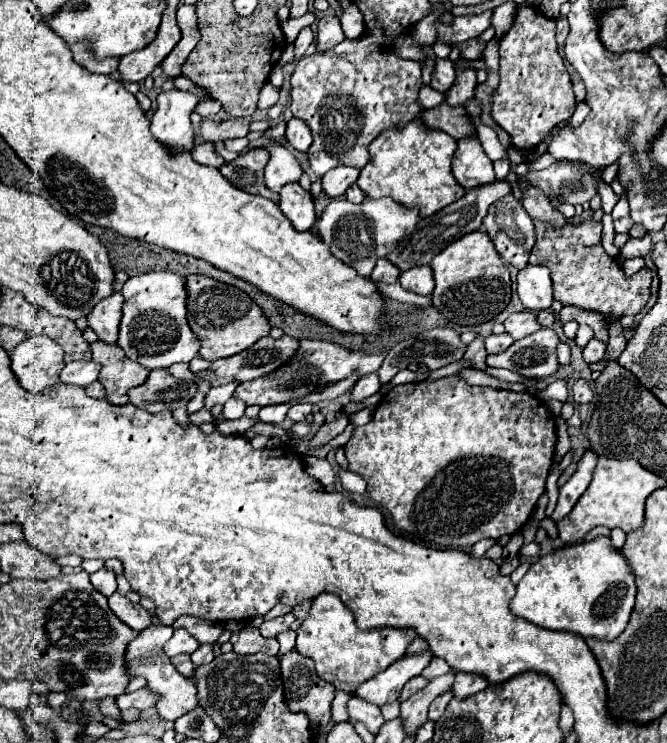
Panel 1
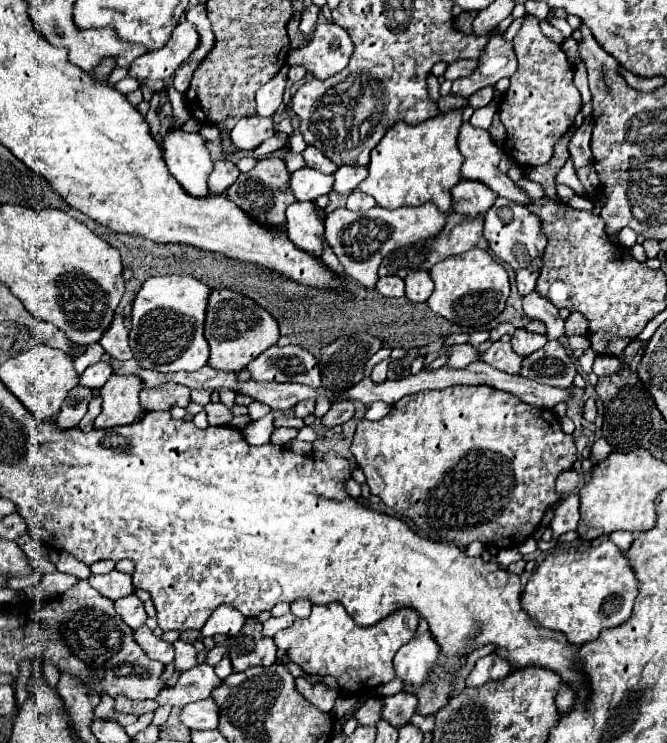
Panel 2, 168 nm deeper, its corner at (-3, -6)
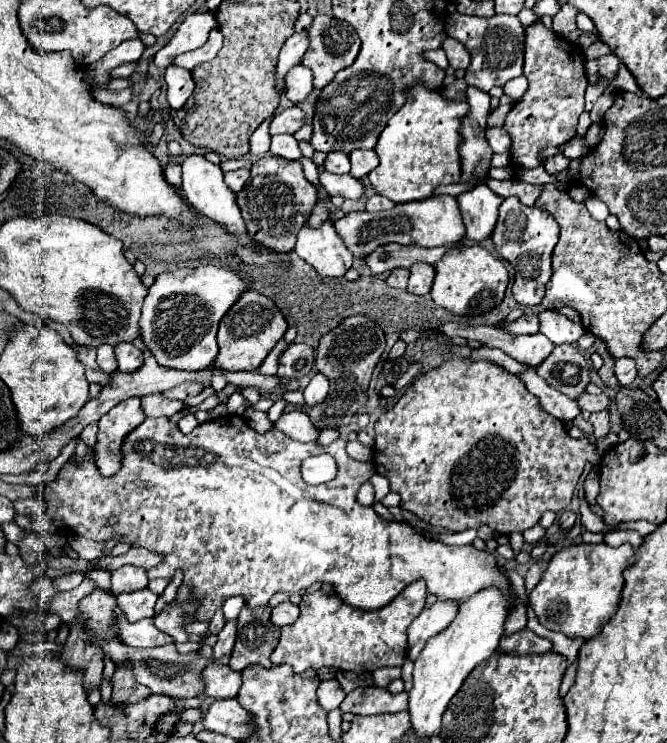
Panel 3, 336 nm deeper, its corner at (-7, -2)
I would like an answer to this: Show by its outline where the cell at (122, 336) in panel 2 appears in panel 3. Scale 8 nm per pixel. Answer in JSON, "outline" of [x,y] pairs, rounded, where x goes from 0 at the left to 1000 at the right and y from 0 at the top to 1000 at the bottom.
{"outline":[[[178,460],[178,466],[172,466],[172,482],[178,487],[178,498],[196,501],[214,490],[217,476],[196,460]]]}

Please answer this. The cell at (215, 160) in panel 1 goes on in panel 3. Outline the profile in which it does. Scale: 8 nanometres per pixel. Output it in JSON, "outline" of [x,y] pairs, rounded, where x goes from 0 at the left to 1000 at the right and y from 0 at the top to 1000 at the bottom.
{"outline":[[[361,226],[361,229],[349,229],[349,231],[337,231],[337,245],[349,258],[358,258],[367,248],[367,242],[373,240],[373,229]]]}

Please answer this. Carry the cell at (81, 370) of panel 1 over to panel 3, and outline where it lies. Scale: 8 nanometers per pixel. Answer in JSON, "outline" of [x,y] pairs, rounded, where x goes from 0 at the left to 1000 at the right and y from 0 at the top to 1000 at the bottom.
{"outline":[[[154,463],[154,466],[145,468],[145,490],[160,503],[166,503],[166,501],[175,498],[175,485],[172,485],[172,476],[169,476],[166,466]]]}

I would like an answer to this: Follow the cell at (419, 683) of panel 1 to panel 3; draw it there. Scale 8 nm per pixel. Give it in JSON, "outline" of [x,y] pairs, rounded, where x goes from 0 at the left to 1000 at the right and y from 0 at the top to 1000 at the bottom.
{"outline":[[[541,923],[517,937],[511,958],[529,961],[568,961],[568,958],[604,958],[610,956],[610,931],[586,934],[583,929]]]}

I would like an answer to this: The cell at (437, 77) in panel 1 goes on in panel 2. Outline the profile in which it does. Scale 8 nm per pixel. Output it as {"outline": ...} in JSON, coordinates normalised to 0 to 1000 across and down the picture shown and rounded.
{"outline":[[[745,38],[733,40],[733,57],[724,65],[724,83],[706,102],[688,105],[679,110],[676,127],[703,132],[727,116],[742,116],[751,105],[766,105],[775,94],[775,78],[769,73],[769,59],[754,51],[754,43]]]}

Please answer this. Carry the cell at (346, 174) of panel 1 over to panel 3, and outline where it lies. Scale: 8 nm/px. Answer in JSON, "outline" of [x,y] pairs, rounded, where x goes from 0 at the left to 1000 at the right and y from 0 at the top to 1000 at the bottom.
{"outline":[[[532,202],[523,207],[523,213],[526,213],[526,229],[523,231],[529,240],[550,237],[568,218],[562,202]]]}

